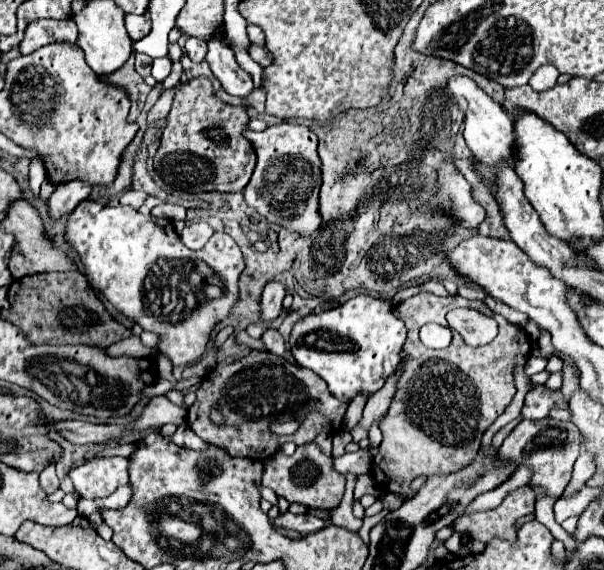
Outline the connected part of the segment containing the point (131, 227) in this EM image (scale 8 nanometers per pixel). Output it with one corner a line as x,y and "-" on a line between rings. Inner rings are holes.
83,201
83,203
79,203
79,205
75,207
73,215
69,217
69,223
67,223
67,229
65,229
65,237
67,237
67,241
77,249
77,253
79,253
79,257
81,257
81,263
83,263
83,267
85,267
87,273
89,273
89,277
87,277
89,283
91,283
95,289
103,291
105,297
107,297
125,317
129,317
131,321
139,323
145,331
159,333
159,335
161,335
161,343
157,345
157,349
159,349
161,355
167,355
167,357
173,361
173,365
189,365
191,361
197,361
197,359
205,353
205,345
207,345
207,341
209,341
211,329
213,329
221,319
225,319
225,317
229,315
231,307
237,303
237,297
239,297
239,295
237,295
237,281
239,281
239,275
241,275
241,271
243,271
243,255
241,255
241,249
237,247
237,243
235,243
227,233
215,233
215,235
207,241
207,245
205,245
203,249
191,251
191,249
187,249
187,247
179,241
179,235
177,235
175,227
173,227
173,223
171,223
169,219
157,219
157,217
153,217
153,215
141,215
137,209
133,209
133,207
129,207
129,205
103,207
103,203

